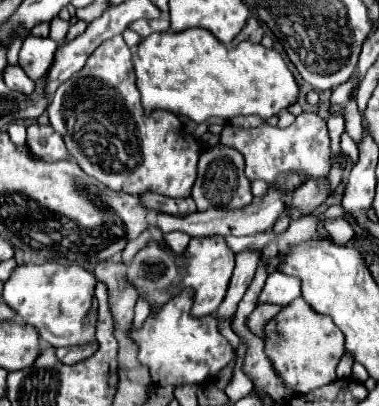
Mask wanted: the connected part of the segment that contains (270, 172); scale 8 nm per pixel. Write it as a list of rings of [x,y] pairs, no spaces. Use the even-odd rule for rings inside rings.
[[[301,113],[287,129],[267,125],[255,129],[241,129],[225,125],[219,137],[219,145],[237,149],[245,157],[245,177],[249,181],[263,179],[267,183],[273,183],[279,173],[287,171],[303,171],[311,177],[327,177],[331,171],[327,125],[317,113]]]

